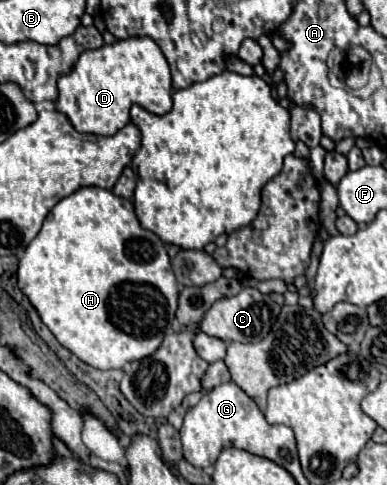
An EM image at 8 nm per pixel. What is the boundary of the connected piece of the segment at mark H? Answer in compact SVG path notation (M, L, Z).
M81 187L75 193L71 193L69 197L61 199L45 217L43 227L39 231L39 235L29 243L29 247L25 249L25 255L19 261L19 269L17 269L17 285L21 289L23 295L27 295L27 299L31 301L31 305L37 309L41 321L49 327L49 331L55 335L55 339L69 349L73 355L77 355L81 361L85 361L91 367L97 369L121 369L127 361L135 361L135 359L143 359L147 355L151 355L163 341L165 329L169 325L169 321L175 317L175 309L177 309L177 281L175 275L171 271L171 261L169 255L165 251L163 241L141 227L135 209L133 209L133 201L131 199L123 199L117 197L113 191L109 189L99 189L99 187Z

